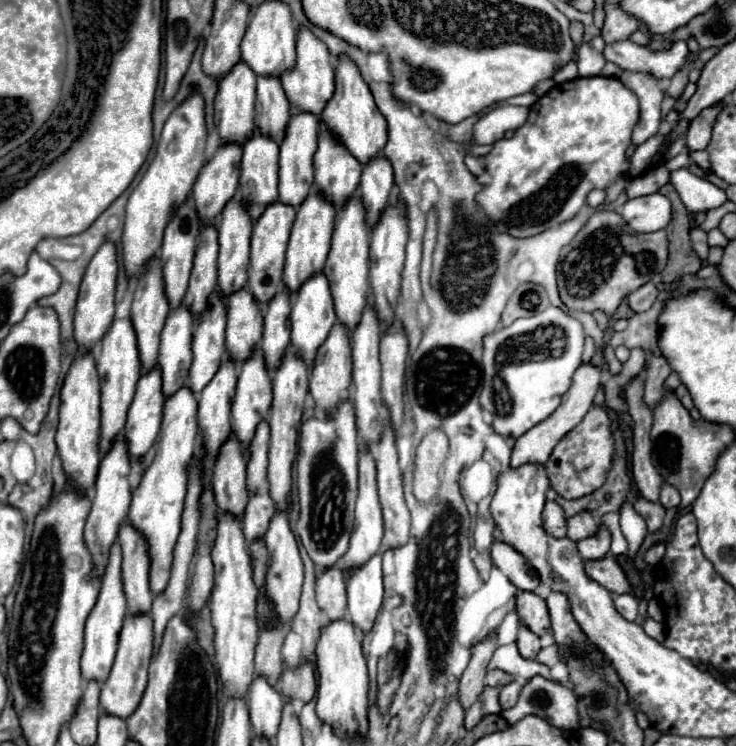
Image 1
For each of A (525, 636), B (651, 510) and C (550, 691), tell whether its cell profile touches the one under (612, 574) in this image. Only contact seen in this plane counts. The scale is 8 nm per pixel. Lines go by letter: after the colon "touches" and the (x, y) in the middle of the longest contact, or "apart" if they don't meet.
A: apart
B: apart
C: apart

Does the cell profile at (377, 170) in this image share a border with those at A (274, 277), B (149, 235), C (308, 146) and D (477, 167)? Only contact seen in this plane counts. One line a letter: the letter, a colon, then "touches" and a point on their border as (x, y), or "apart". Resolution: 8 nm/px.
A: apart
B: apart
C: apart
D: apart

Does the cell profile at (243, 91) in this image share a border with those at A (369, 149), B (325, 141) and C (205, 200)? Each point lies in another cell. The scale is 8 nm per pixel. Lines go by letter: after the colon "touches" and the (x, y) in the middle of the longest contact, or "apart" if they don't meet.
A: apart
B: apart
C: touches (233, 140)

